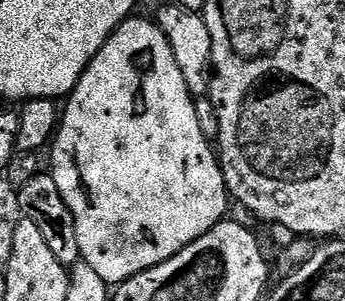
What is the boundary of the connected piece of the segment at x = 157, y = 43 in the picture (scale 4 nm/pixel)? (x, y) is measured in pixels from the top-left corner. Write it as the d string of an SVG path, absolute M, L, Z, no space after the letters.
M131 16L125 22L121 22L112 32L112 36L108 36L100 52L96 52L96 56L86 66L76 88L65 99L58 129L52 139L52 149L49 151L50 162L54 165L52 173L56 180L56 188L60 188L60 196L64 196L64 204L68 204L76 220L76 244L80 244L81 261L87 262L100 276L100 280L107 284L121 284L156 264L164 264L164 260L176 256L176 252L200 240L200 236L207 234L215 224L227 217L228 191L222 175L222 163L211 139L206 138L204 132L200 132L194 107L196 99L188 92L188 84L184 84L180 64L176 64L176 56L172 56L172 44L168 44L168 36L164 36L157 21L150 19L149 22L146 18L138 17Z

